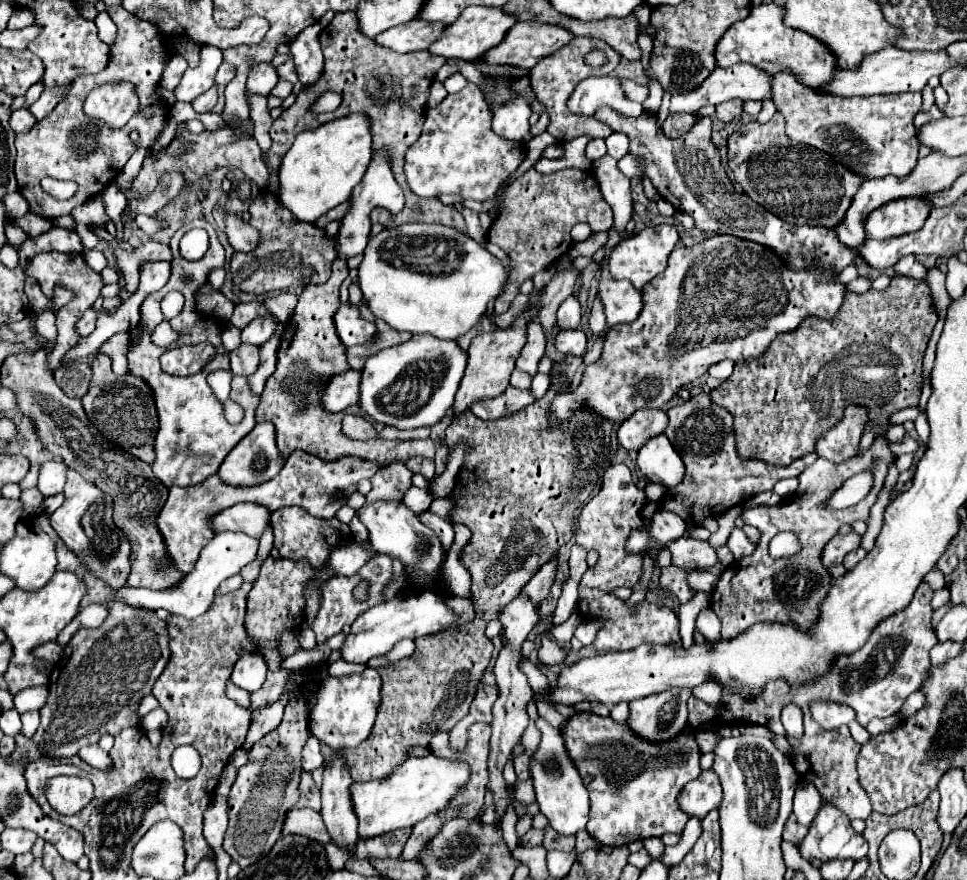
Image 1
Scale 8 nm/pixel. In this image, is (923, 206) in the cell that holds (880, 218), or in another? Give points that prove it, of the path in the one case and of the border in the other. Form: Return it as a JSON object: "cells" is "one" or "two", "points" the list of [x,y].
{"cells":"one","points":[[878,219],[883,229],[904,226]]}

